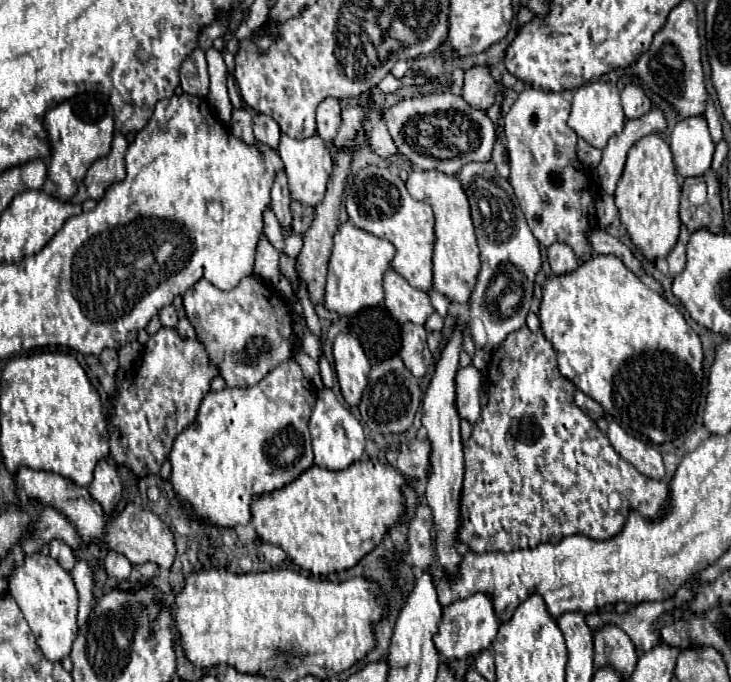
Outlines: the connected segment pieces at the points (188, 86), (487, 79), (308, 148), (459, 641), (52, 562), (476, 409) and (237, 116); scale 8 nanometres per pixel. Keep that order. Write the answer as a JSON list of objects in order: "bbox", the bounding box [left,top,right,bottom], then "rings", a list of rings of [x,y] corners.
[{"bbox":[180,49,208,97],"rings":[[[196,49],[180,69],[180,85],[184,93],[196,95],[196,97],[206,97],[208,95],[208,65],[202,49]]]},{"bbox":[462,65,496,111],"rings":[[[474,65],[464,75],[462,97],[470,107],[488,111],[496,103],[496,83],[486,65]]]},{"bbox":[278,133,334,207],"rings":[[[282,133],[280,143],[282,145],[278,147],[278,153],[284,161],[284,169],[286,169],[286,175],[288,175],[288,187],[290,187],[292,199],[302,201],[310,207],[316,207],[324,199],[326,183],[328,183],[332,167],[334,167],[332,155],[326,149],[324,139],[320,135],[312,135],[312,137],[306,137],[306,139],[292,139],[286,133]]]},{"bbox":[434,593,500,661],"rings":[[[474,593],[466,599],[454,601],[452,605],[448,605],[444,609],[440,631],[434,637],[434,643],[436,643],[436,649],[442,653],[442,657],[448,659],[448,661],[470,659],[470,657],[478,655],[480,651],[492,647],[492,643],[496,639],[496,633],[498,633],[498,627],[500,627],[500,621],[496,619],[490,595]]]},{"bbox":[10,553,78,661],"rings":[[[34,553],[28,555],[24,565],[16,569],[10,577],[10,595],[20,605],[26,621],[30,623],[32,633],[36,635],[36,643],[42,649],[44,657],[50,661],[60,661],[70,655],[72,643],[78,635],[76,627],[76,611],[78,611],[78,591],[74,579],[68,571],[64,571],[56,559],[50,555]]]},{"bbox":[456,365,482,425],"rings":[[[474,365],[460,367],[456,373],[456,409],[460,419],[470,421],[472,425],[480,421],[480,387],[482,371]]]},{"bbox":[230,109,256,143],"rings":[[[238,109],[232,113],[230,131],[242,139],[242,143],[256,143],[256,137],[252,133],[252,115],[246,109]]]}]

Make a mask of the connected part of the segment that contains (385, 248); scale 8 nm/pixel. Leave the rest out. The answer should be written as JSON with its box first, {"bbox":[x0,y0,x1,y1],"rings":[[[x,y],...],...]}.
{"bbox":[324,221,394,315],"rings":[[[350,221],[340,225],[334,235],[334,249],[328,263],[328,281],[326,281],[326,299],[324,307],[336,311],[338,315],[356,315],[364,307],[374,307],[384,301],[382,279],[390,261],[394,257],[394,245],[386,239],[370,235],[360,227],[354,227]]]}

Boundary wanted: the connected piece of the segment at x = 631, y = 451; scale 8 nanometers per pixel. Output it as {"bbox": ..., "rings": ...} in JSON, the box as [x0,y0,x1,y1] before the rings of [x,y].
{"bbox":[600,421,666,479],"rings":[[[600,421],[602,431],[606,433],[606,437],[610,439],[612,447],[616,449],[616,453],[626,459],[630,465],[634,465],[642,475],[650,477],[650,479],[666,479],[666,467],[662,463],[662,455],[659,450],[652,445],[642,443],[640,439],[628,435],[618,423],[604,423]]]}

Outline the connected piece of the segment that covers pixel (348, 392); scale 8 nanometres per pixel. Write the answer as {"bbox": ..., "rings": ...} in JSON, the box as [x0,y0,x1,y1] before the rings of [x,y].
{"bbox":[334,333,370,405],"rings":[[[338,333],[334,339],[334,367],[342,395],[348,405],[358,405],[368,383],[370,361],[360,341],[350,333]]]}

